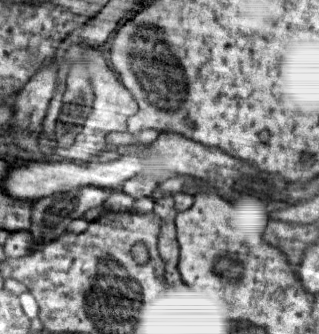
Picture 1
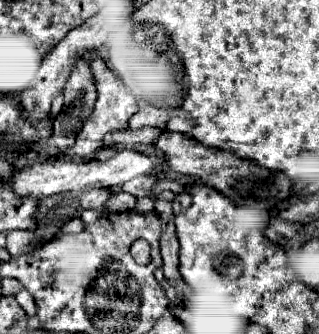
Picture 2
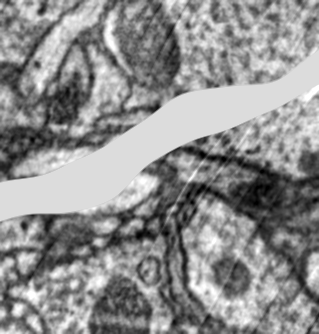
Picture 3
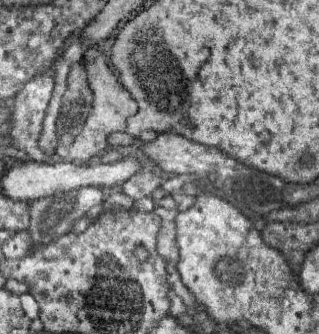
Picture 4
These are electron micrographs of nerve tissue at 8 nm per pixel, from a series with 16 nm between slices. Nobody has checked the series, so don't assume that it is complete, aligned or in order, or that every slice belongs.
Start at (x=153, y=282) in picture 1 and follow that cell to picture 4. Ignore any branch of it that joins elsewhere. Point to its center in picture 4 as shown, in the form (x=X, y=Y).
(x=89, y=283)

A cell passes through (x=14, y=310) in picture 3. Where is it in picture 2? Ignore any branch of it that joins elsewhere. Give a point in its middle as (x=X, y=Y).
(x=10, y=287)

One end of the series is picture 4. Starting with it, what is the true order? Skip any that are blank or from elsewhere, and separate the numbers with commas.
4, 1, 2, 3

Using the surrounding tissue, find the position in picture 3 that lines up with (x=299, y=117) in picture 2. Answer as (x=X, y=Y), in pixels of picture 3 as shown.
(x=301, y=123)

